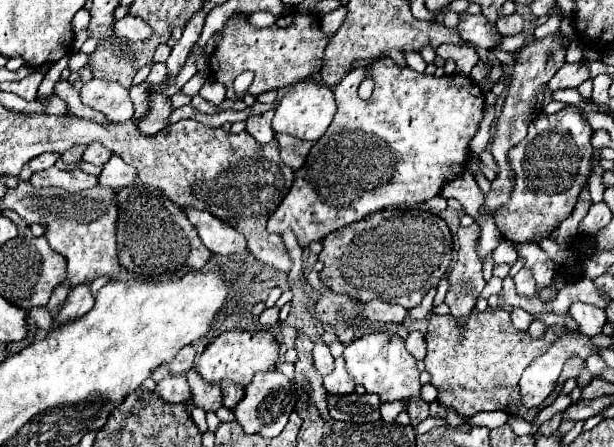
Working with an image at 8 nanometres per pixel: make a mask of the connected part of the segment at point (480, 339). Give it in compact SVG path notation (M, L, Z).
M501 306L487 308L485 312L471 310L471 316L465 320L463 326L459 326L457 320L453 320L451 314L447 316L431 316L429 328L425 334L427 340L427 356L425 366L427 372L433 376L431 384L439 390L439 402L443 406L455 408L461 416L473 416L477 412L485 410L503 410L507 414L515 414L515 398L517 398L517 416L525 418L527 422L533 422L537 418L537 412L551 405L559 396L564 383L569 378L577 378L583 370L583 360L573 356L565 362L563 371L558 379L555 390L544 400L541 406L525 408L519 402L517 384L523 374L523 370L543 352L549 350L555 338L563 336L563 326L551 326L547 328L547 334L543 338L531 338L529 332L519 332L511 324L511 316Z

